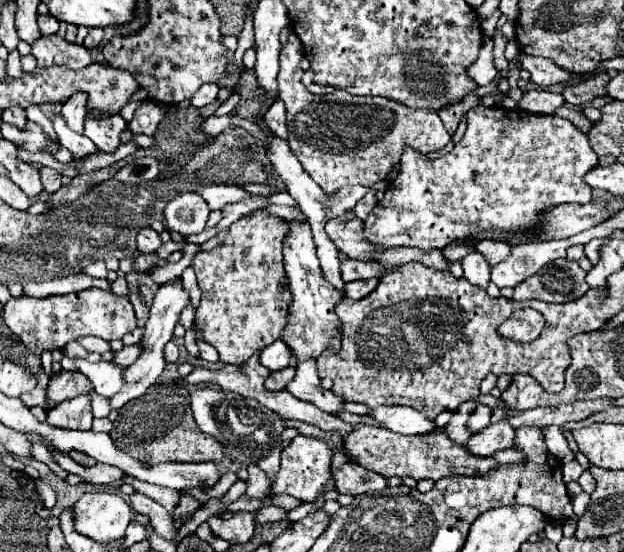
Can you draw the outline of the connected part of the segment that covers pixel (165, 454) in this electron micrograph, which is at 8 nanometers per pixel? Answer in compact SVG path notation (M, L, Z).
M154 383L142 397L126 403L116 417L110 437L118 443L122 451L140 459L146 465L166 461L218 463L224 459L222 445L196 427L188 403L188 389L180 383Z

